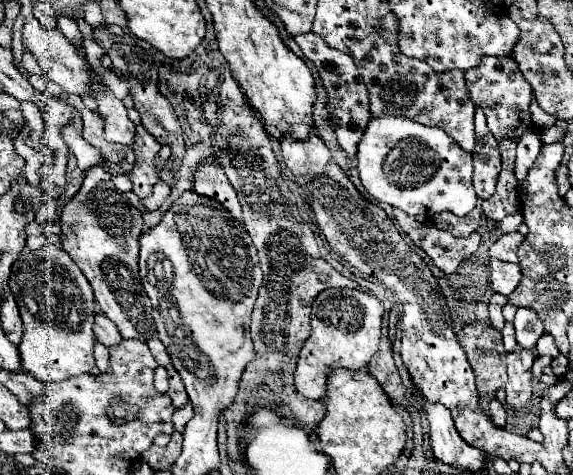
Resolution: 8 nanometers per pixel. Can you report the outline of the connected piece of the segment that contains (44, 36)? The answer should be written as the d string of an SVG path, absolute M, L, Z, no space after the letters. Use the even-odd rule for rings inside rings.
M28 17L22 25L22 45L28 53L32 53L32 57L38 61L40 69L50 81L58 83L68 93L88 95L88 71L84 71L84 59L80 59L80 55L72 51L72 43L68 43L62 31L46 29L36 17Z

